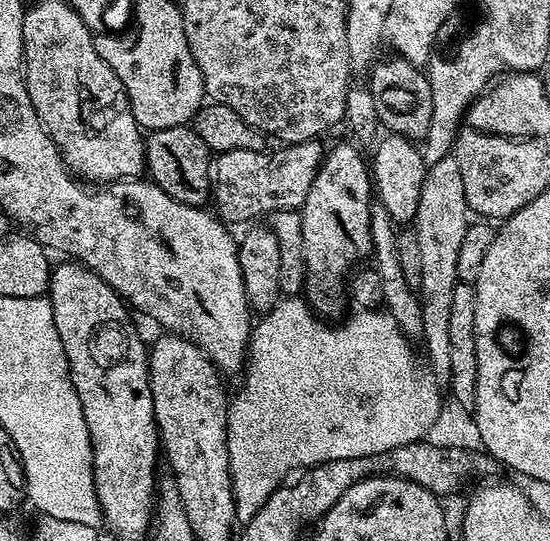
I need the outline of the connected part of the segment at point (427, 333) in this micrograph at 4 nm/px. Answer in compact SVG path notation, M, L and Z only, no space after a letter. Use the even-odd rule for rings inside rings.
M451 153L444 156L444 160L436 160L436 164L426 167L424 188L420 188L418 216L412 223L420 240L420 299L424 318L421 341L426 344L426 354L430 357L429 373L442 388L449 387L452 376L452 296L460 282L456 260L460 260L460 244L471 221L472 211L464 196L460 164L456 164Z

